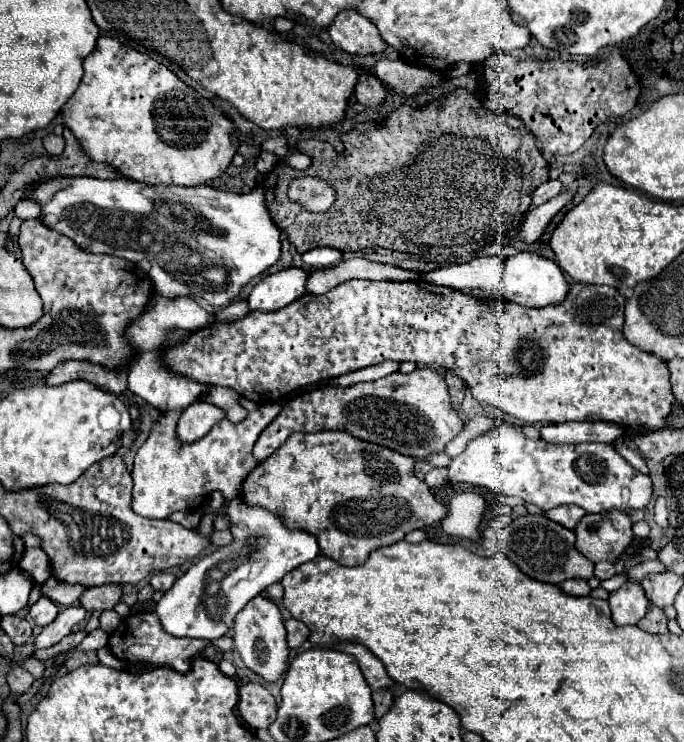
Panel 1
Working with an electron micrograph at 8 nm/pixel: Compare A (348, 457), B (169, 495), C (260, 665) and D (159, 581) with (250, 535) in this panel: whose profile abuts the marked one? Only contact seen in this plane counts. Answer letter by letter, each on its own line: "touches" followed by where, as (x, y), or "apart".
A: touches (283, 520)
B: touches (222, 494)
C: touches (243, 608)
D: touches (172, 585)

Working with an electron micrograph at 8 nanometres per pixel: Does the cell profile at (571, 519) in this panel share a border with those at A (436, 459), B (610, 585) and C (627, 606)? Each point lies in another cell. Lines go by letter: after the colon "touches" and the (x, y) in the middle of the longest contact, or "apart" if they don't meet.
A: apart
B: apart
C: apart

